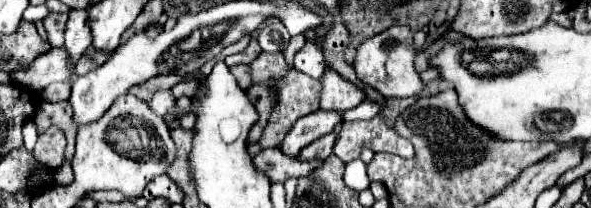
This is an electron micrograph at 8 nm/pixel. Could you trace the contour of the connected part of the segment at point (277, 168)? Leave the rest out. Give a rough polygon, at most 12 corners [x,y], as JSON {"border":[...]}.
{"border":[[263,149],[253,165],[271,183],[311,175],[321,159],[299,163],[281,149]]}

